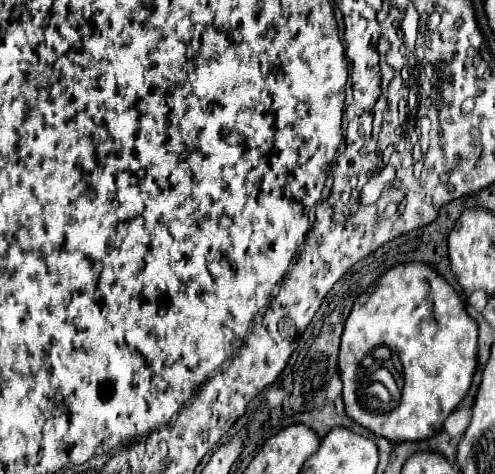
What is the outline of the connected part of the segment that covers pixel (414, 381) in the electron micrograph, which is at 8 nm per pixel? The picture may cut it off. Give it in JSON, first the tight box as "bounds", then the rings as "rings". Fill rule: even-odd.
{"bounds":[340,263,478,443],"rings":[[[400,263],[390,267],[376,283],[370,297],[360,295],[344,323],[342,345],[340,345],[340,379],[344,383],[344,405],[346,413],[372,431],[374,435],[386,437],[394,443],[400,441],[422,441],[436,435],[444,419],[458,407],[472,385],[472,375],[476,371],[478,359],[478,325],[466,313],[462,299],[450,287],[450,283],[428,263]],[[380,367],[392,367],[398,371],[398,399],[390,411],[370,411],[364,407],[366,387],[372,385],[370,377]]]}

